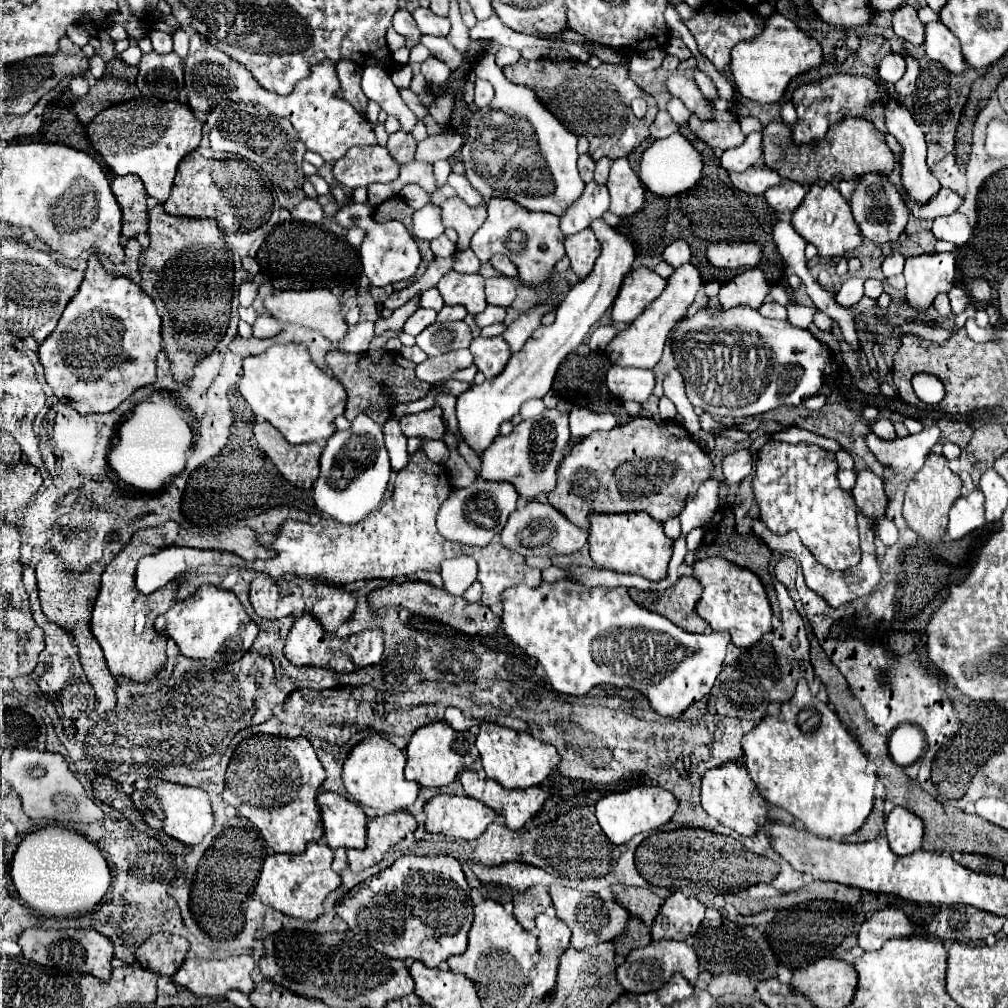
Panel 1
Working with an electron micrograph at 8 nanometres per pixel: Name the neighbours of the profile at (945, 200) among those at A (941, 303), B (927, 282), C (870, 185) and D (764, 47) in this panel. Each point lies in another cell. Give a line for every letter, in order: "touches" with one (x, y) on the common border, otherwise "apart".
A: apart
B: apart
C: touches (903, 200)
D: apart

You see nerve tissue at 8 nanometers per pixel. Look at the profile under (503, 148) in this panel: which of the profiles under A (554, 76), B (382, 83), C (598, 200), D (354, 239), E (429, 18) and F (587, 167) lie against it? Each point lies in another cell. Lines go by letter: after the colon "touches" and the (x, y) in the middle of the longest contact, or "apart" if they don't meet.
A: touches (539, 101)
B: apart
C: touches (575, 200)
D: apart
E: apart
F: touches (579, 171)

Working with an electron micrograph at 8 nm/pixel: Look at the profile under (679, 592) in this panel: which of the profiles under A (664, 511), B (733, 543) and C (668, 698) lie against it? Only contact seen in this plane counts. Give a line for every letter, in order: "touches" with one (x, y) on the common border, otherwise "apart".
A: apart
B: apart
C: touches (663, 615)

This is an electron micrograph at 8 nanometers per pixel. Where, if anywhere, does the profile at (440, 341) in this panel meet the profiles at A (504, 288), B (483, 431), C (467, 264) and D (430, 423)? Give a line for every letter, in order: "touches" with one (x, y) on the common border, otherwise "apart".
A: apart
B: apart
C: apart
D: apart

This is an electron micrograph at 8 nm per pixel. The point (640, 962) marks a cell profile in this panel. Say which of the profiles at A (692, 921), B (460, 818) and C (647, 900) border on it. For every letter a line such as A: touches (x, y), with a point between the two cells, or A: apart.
A: touches (668, 939)
B: apart
C: apart

